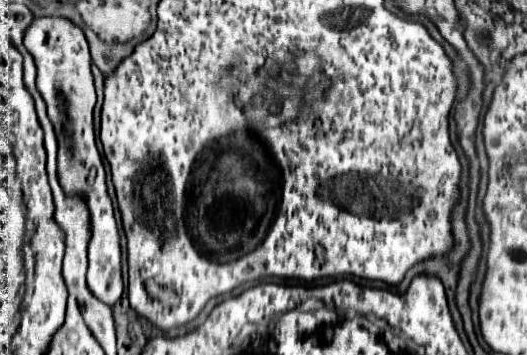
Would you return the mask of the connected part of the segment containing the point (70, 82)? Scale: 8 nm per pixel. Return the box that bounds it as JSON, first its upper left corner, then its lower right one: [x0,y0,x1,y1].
[25,18,123,306]

